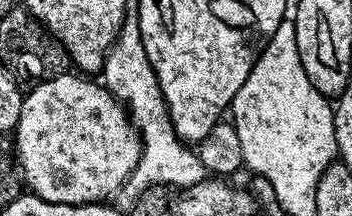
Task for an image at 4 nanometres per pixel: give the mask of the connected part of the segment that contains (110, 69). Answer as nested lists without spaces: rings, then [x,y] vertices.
[[[127,16],[126,22],[122,24],[116,43],[106,56],[100,77],[109,93],[122,102],[142,138],[142,158],[124,186],[124,193],[127,193],[128,198],[134,199],[146,188],[154,185],[169,185],[181,191],[207,180],[208,174],[200,163],[197,152],[187,142],[181,141],[172,127],[170,109],[160,91],[156,71],[148,59],[148,51],[144,49],[137,16]]]

